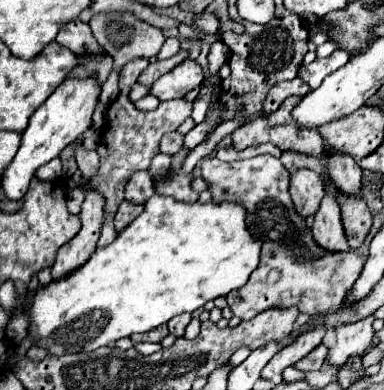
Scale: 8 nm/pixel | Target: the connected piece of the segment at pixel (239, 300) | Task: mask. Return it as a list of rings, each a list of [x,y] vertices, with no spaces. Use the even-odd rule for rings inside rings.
[[[206,156],[200,162],[200,172],[202,172],[202,178],[208,182],[208,190],[212,192],[212,200],[216,204],[238,202],[246,208],[246,212],[248,212],[246,224],[248,224],[250,232],[254,234],[254,238],[258,238],[262,242],[260,266],[252,272],[248,284],[244,288],[238,288],[236,292],[230,292],[226,296],[228,306],[234,316],[238,316],[242,320],[250,320],[268,308],[290,308],[290,306],[296,306],[298,312],[312,316],[318,312],[336,310],[342,304],[346,292],[352,288],[352,284],[356,282],[356,278],[366,262],[366,254],[358,256],[356,252],[348,252],[348,254],[346,252],[328,252],[326,248],[320,248],[312,240],[312,230],[306,226],[306,220],[302,216],[298,216],[296,208],[292,208],[292,198],[288,192],[290,174],[278,158],[256,156],[256,158],[240,160],[240,162],[220,162],[216,156]]]

